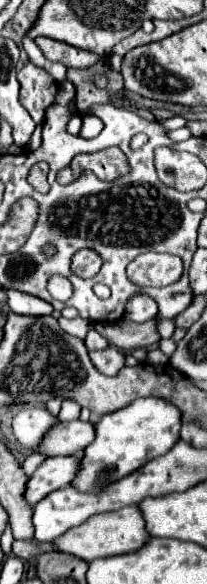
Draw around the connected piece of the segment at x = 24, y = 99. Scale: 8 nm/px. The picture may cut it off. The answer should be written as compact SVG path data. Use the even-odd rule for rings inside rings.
M26 63L24 69L18 73L20 81L20 103L30 113L36 123L44 123L46 109L54 103L58 93L56 79L46 73L44 69Z

